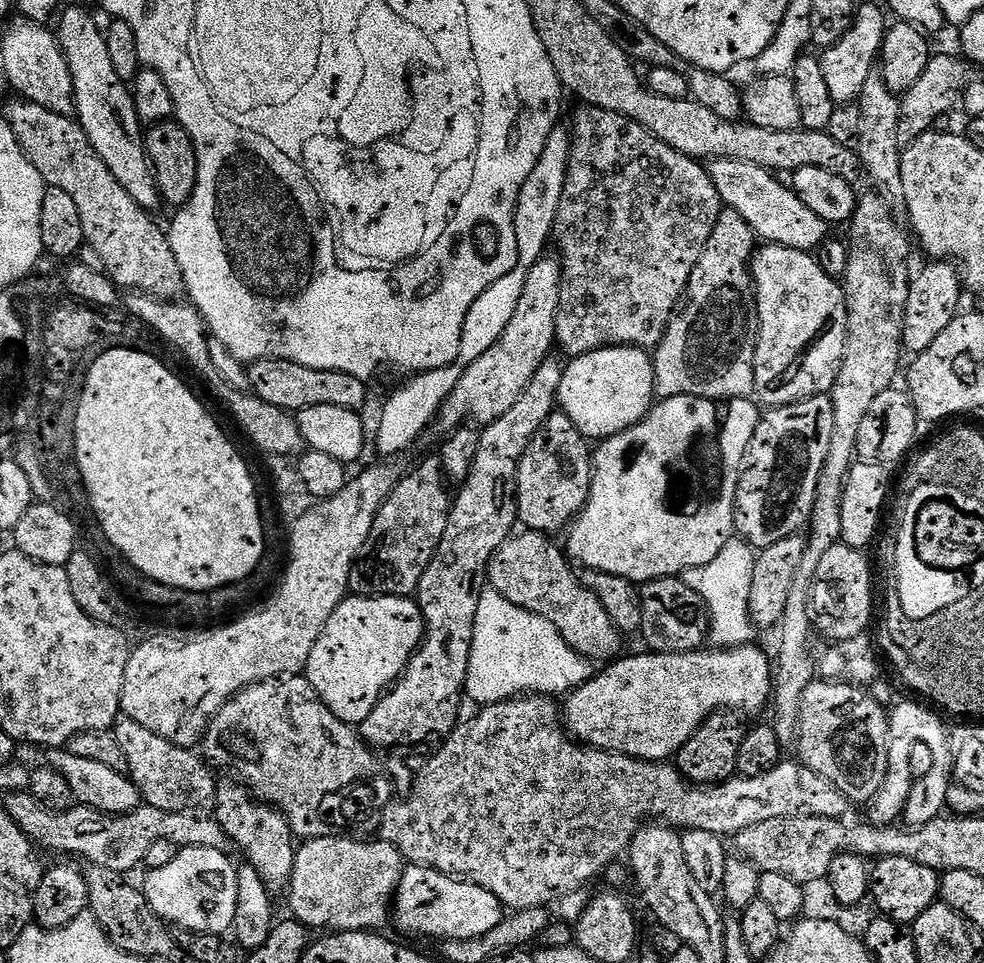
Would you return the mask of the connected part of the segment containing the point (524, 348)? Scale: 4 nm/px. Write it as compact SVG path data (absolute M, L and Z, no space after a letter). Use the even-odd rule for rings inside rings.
M545 258L532 267L523 287L522 298L515 308L514 318L507 323L506 330L502 331L494 346L463 369L461 380L441 406L438 424L444 430L455 430L465 422L475 422L480 426L492 424L502 418L502 414L506 414L506 410L510 410L518 398L522 398L522 390L530 386L530 378L534 378L538 366L553 355L563 281L564 269L559 259Z

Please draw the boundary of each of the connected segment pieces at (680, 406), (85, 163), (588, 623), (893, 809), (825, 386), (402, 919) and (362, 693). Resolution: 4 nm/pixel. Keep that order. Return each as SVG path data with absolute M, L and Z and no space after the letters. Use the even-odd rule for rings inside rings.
M670 396L661 399L648 412L648 415L643 416L634 426L609 436L607 440L599 441L595 445L592 457L592 485L590 486L588 501L584 503L584 508L566 529L566 535L568 535L567 555L573 561L581 560L585 564L583 566L585 569L604 572L607 576L620 576L621 579L631 581L636 586L643 586L649 580L676 578L686 570L706 566L706 562L714 561L719 551L734 536L736 487L740 481L740 469L744 466L744 455L747 454L750 442L754 438L754 430L758 426L761 415L761 409L748 398L717 402L715 400L703 400L700 396Z
M16 98L12 104L12 109L6 112L12 125L12 132L20 142L20 147L28 155L28 161L42 174L45 185L53 188L66 190L70 198L78 205L78 214L82 214L82 230L87 247L96 251L96 256L101 260L103 271L116 281L121 289L132 288L137 293L154 296L158 300L165 302L185 291L184 275L178 266L178 258L174 258L172 243L169 242L165 229L160 229L151 220L149 213L126 194L126 190L110 174L106 162L95 152L92 145L88 143L88 136L84 129L71 115L62 112L53 112L51 108L44 104L34 104L23 98Z
M527 530L517 531L509 536L502 547L492 555L492 561L488 564L486 576L491 587L502 593L510 602L514 602L516 606L522 606L549 620L560 631L562 638L568 645L589 661L604 660L600 662L608 662L619 657L622 652L620 649L622 633L607 612L604 601L587 584L582 582L579 575L575 576L572 573L571 566L573 567L573 565L563 551L556 552L552 556L552 544L548 540L551 539L543 532L529 532Z
M902 702L889 713L889 742L886 778L878 793L867 805L869 823L876 827L895 825L904 811L904 821L917 828L939 819L947 807L947 794L953 779L954 758L951 754L947 729L933 709L926 709L914 702ZM917 744L928 748L931 768L929 773L914 779L912 775L912 752Z
M765 243L750 261L757 323L754 396L768 408L781 408L809 400L811 396L831 393L840 373L840 368L832 364L832 368L812 368L800 374L820 342L830 338L830 346L845 347L848 337L844 289L824 273L823 266L814 257L807 252Z
M431 866L405 867L396 888L394 924L412 936L433 936L439 942L478 938L494 930L505 917L504 905L490 890Z
M349 595L330 614L306 665L306 678L324 705L344 724L358 726L374 710L381 696L400 679L408 660L424 638L424 615L415 599L407 596Z

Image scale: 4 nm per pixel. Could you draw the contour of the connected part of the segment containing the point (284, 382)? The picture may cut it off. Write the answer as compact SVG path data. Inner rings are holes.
M257 360L247 369L251 391L266 403L281 406L293 404L296 410L310 406L342 406L343 408L363 409L364 399L368 392L365 381L354 378L350 374L331 372L330 370L314 370L289 360Z

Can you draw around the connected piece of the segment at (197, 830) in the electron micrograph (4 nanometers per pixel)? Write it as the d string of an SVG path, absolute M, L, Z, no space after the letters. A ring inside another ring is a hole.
M27 791L7 793L3 799L5 799L2 800L3 807L7 809L15 824L27 834L30 840L42 846L44 844L50 850L82 856L91 865L106 867L119 874L127 874L126 872L136 866L141 867L149 848L158 839L170 839L179 848L213 848L219 852L228 852L230 848L228 834L222 830L222 826L215 818L208 814L187 812L183 808L164 810L142 804L134 812L124 816L112 816L106 812L96 811L93 808L77 804L67 809L48 809Z

